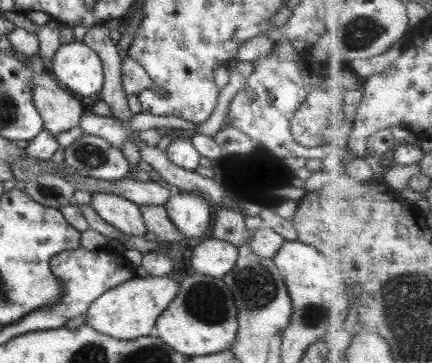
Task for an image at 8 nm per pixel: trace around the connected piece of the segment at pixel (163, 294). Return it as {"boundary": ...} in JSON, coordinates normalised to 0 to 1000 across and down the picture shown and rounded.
{"boundary":[[[313,760],[231,810],[204,843],[194,893],[208,898],[215,912],[271,939],[303,939],[324,926],[347,923],[368,862],[396,832],[407,804],[410,782],[391,766]]]}

